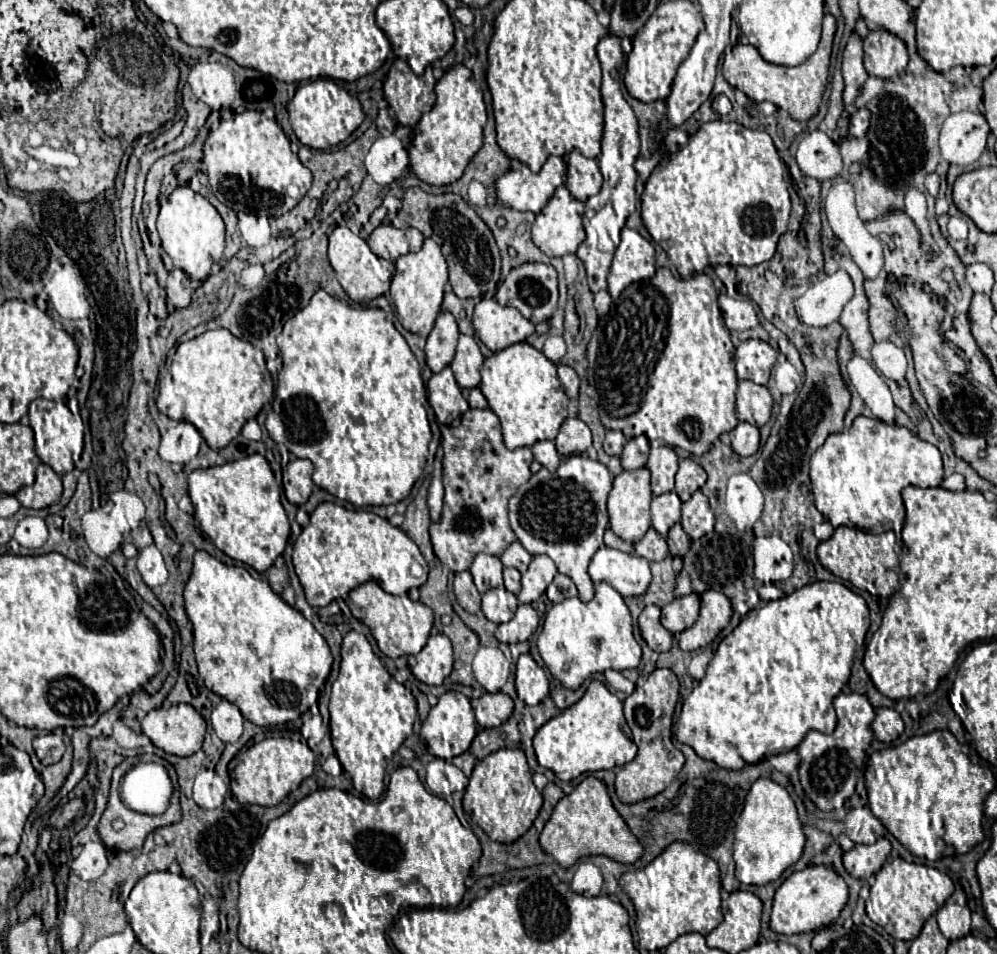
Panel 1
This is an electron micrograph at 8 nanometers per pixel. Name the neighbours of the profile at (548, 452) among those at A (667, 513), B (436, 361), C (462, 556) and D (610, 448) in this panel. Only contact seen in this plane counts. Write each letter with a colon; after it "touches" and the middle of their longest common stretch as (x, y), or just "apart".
A: apart
B: apart
C: touches (532, 453)
D: apart

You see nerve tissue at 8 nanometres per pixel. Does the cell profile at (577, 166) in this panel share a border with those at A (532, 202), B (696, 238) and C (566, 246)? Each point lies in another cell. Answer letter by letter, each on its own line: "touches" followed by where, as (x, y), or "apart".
A: touches (566, 170)
B: apart
C: touches (572, 195)

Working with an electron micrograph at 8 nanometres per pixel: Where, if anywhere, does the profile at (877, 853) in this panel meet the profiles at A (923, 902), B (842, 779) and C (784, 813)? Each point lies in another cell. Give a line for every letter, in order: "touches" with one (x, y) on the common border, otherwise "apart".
A: touches (878, 871)
B: apart
C: apart

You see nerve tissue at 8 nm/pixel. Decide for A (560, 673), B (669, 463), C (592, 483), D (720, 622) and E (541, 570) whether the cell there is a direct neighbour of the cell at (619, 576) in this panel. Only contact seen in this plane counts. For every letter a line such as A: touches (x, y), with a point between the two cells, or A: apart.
A: touches (613, 588)
B: apart
C: touches (589, 564)
D: apart
E: apart

